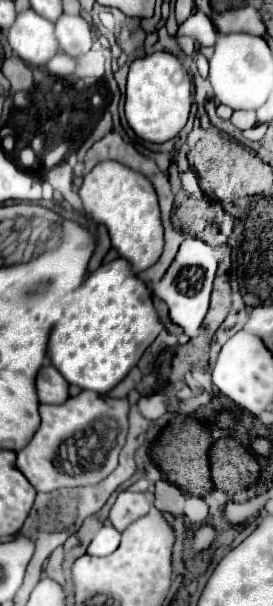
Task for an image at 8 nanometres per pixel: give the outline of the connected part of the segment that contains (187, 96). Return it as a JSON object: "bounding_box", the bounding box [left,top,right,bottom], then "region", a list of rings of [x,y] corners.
{"bounding_box":[124,52,192,142],"region":[[[154,52],[146,58],[138,58],[130,64],[128,82],[126,82],[126,104],[124,114],[130,128],[138,138],[148,142],[168,142],[174,138],[188,120],[192,106],[192,82],[184,66],[170,52]]]}

